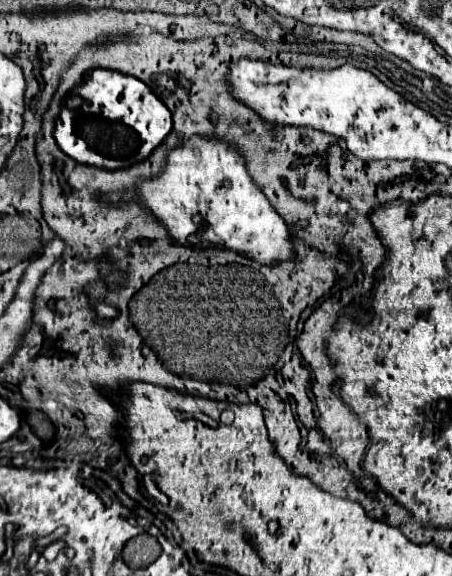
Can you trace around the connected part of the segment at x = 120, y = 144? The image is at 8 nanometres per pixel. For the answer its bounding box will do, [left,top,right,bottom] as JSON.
[54,68,172,170]

